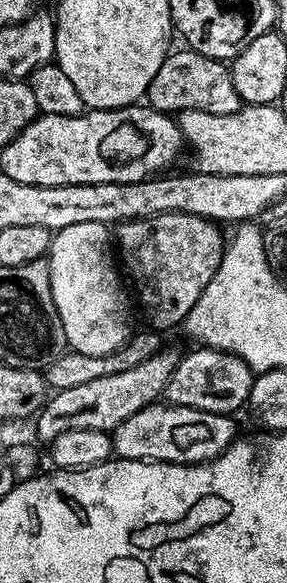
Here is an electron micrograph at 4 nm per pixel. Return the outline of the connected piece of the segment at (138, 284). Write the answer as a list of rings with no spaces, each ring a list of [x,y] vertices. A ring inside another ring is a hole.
[[[162,213],[149,217],[145,221],[125,221],[114,230],[113,241],[117,246],[118,256],[124,270],[131,272],[135,280],[135,289],[139,292],[137,305],[143,308],[152,330],[164,331],[174,325],[182,326],[187,320],[189,311],[201,299],[201,291],[209,283],[219,265],[220,256],[225,248],[224,242],[219,242],[220,226],[214,221],[206,221],[204,217],[188,213]]]

